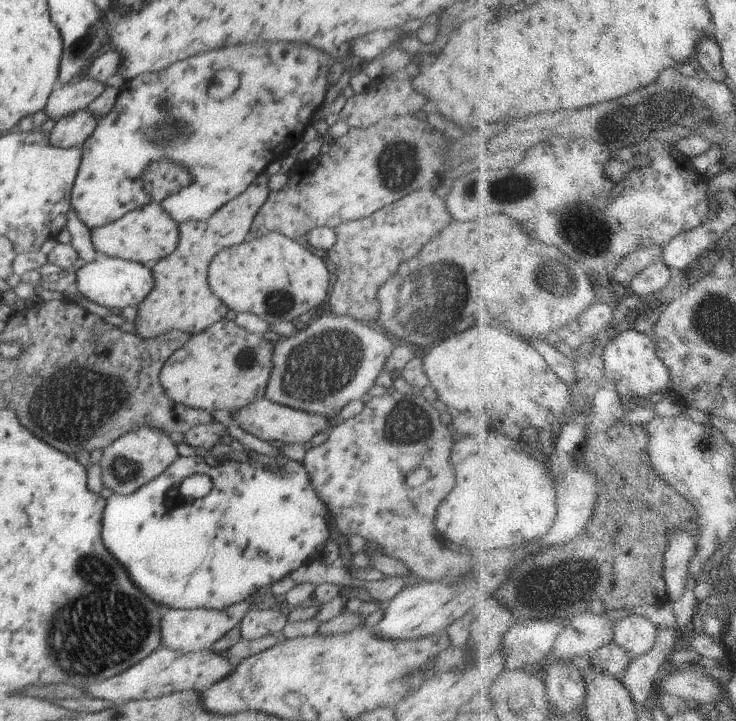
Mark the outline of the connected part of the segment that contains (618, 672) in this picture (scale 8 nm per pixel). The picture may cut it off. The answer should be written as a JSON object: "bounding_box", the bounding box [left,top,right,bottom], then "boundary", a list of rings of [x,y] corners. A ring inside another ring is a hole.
{"bounding_box":[588,642,634,680],"boundary":[[[613,642],[603,646],[596,654],[588,658],[598,672],[608,672],[620,680],[626,678],[634,656],[624,646]]]}

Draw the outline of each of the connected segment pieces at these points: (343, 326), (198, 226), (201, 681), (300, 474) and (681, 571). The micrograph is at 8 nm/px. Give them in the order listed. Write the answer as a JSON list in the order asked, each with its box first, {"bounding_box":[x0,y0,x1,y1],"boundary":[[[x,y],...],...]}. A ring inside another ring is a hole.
[{"bounding_box":[266,311,395,416],"boundary":[[[332,311],[315,314],[312,324],[272,344],[272,372],[266,387],[269,401],[323,416],[338,416],[349,402],[360,400],[376,382],[395,346],[377,325],[366,325]]]},{"bounding_box":[134,171,270,339],"boundary":[[[263,171],[240,196],[223,204],[208,220],[179,223],[176,250],[151,266],[156,284],[152,292],[137,306],[137,318],[134,322],[136,335],[144,339],[156,338],[170,331],[200,334],[228,314],[228,306],[212,294],[208,284],[208,267],[220,250],[242,244],[249,237],[256,218],[254,214],[260,212],[270,196],[268,180],[268,174]]]},{"bounding_box":[86,647,236,704],"boundary":[[[161,647],[114,678],[86,684],[86,692],[92,698],[100,698],[100,700],[104,698],[104,700],[110,700],[110,702],[117,704],[160,698],[174,694],[178,690],[194,690],[201,693],[206,692],[216,682],[224,680],[226,676],[230,676],[234,668],[236,665],[228,662],[228,658],[224,658],[221,653],[211,649],[185,653]]]},{"bounding_box":[102,451,333,609],"boundary":[[[254,451],[254,454],[250,452],[250,458],[252,462],[246,464],[246,462],[224,462],[224,464],[216,464],[216,466],[208,466],[202,457],[196,458],[195,455],[179,455],[179,457],[172,462],[158,478],[154,478],[152,482],[144,484],[140,488],[136,489],[136,492],[127,495],[107,493],[106,508],[104,508],[104,526],[102,526],[102,540],[104,540],[104,546],[108,548],[108,552],[126,568],[130,580],[136,584],[136,588],[140,588],[140,592],[144,592],[150,600],[154,600],[156,604],[160,604],[164,609],[194,609],[194,608],[206,608],[206,609],[218,609],[227,608],[232,604],[238,604],[243,602],[249,596],[254,597],[258,590],[264,587],[269,587],[271,584],[281,581],[284,577],[289,578],[291,572],[294,572],[299,566],[302,566],[306,559],[313,554],[318,546],[329,545],[328,539],[330,539],[330,523],[333,523],[330,514],[324,506],[324,502],[320,500],[320,496],[316,494],[316,490],[312,486],[312,482],[308,476],[308,473],[303,466],[303,463],[293,461],[294,470],[286,464],[280,465],[280,457],[269,457],[266,455],[258,456],[258,453]],[[272,466],[279,466],[280,470],[274,472],[270,470]],[[192,474],[206,474],[211,478],[212,488],[210,494],[200,498],[200,500],[190,500],[190,502],[182,502],[174,496],[176,504],[168,504],[166,502],[166,496],[174,490],[178,490],[180,482]]]},{"bounding_box":[666,530,699,603],"boundary":[[[676,530],[670,534],[666,556],[666,592],[670,603],[682,600],[691,583],[691,560],[698,554],[699,542],[691,532]]]}]

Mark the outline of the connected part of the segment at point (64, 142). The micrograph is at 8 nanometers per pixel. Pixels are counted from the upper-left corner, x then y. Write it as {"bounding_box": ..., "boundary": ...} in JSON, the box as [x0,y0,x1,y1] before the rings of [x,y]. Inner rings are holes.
{"bounding_box":[50,108,100,148],"boundary":[[[88,108],[66,114],[56,121],[50,133],[50,144],[56,148],[80,147],[90,138],[100,122],[100,117],[90,113]]]}

